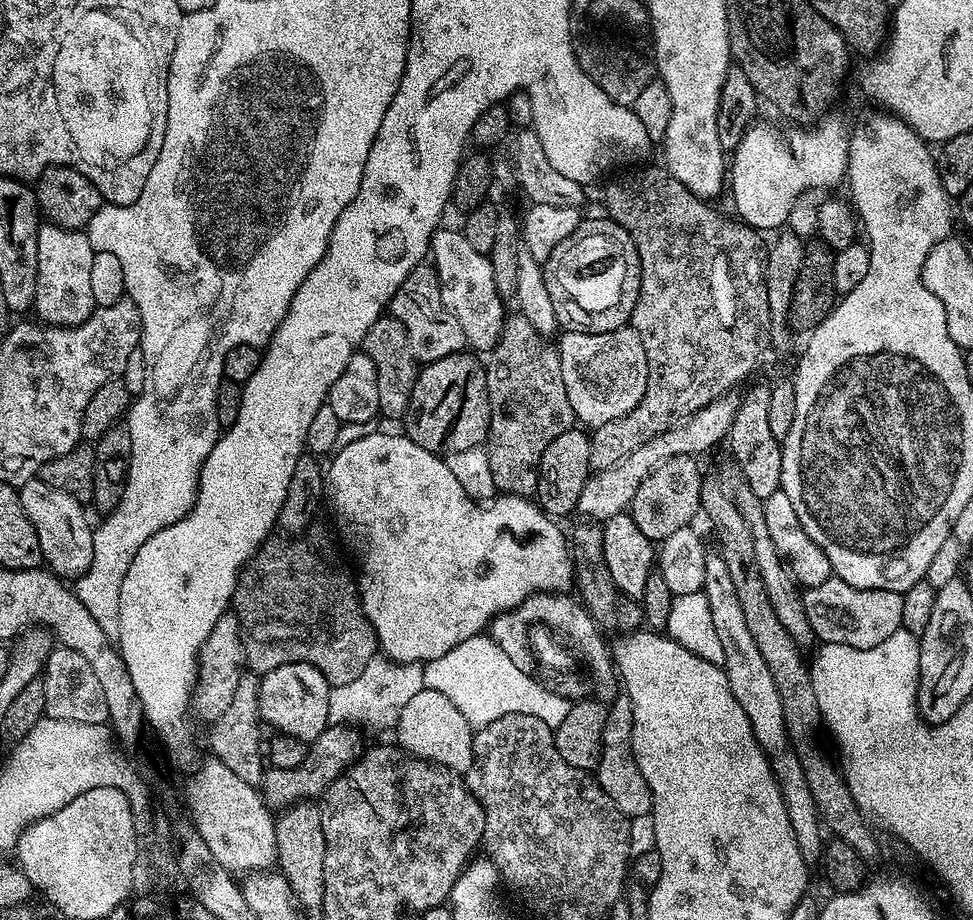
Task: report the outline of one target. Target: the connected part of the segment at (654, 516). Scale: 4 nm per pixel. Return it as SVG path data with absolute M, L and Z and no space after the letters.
M690 456L670 458L666 466L658 466L658 470L654 470L650 478L646 478L642 486L638 486L630 505L630 515L634 522L638 522L638 530L642 530L646 538L662 542L670 534L674 534L674 530L689 527L696 512L698 516L701 511L700 495L704 476L696 463Z

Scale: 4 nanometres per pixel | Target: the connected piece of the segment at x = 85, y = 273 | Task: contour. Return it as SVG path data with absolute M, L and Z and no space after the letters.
M51 222L41 223L38 230L38 286L34 312L43 323L58 328L74 328L85 324L96 311L90 286L90 265L94 249L83 231L60 228Z

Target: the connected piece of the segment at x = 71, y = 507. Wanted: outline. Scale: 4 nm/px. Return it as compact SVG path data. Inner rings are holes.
M39 478L30 479L21 485L20 497L27 517L38 532L45 565L55 575L66 580L74 580L87 573L93 561L94 528L88 522L83 503L52 486L46 486Z

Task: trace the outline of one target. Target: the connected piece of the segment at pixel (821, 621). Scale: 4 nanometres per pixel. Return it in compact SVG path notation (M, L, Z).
M838 579L822 582L817 588L804 588L802 592L806 618L812 627L813 637L826 644L854 646L858 650L870 650L890 634L902 627L901 593L894 590L859 588Z

